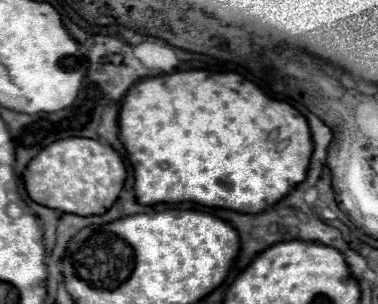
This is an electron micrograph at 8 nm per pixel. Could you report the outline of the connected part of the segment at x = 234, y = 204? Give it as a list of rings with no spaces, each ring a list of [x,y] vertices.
[[[178,70],[172,74],[160,74],[160,76],[152,76],[152,78],[144,78],[144,80],[136,82],[124,96],[118,126],[120,126],[120,140],[122,140],[124,148],[128,150],[128,158],[134,166],[134,178],[136,178],[134,192],[136,192],[136,200],[140,204],[198,202],[198,204],[204,204],[210,208],[226,208],[226,210],[236,210],[236,212],[258,214],[258,212],[272,208],[278,200],[282,200],[292,188],[296,188],[306,178],[306,170],[308,170],[310,156],[314,150],[308,122],[294,106],[290,106],[288,102],[272,100],[264,92],[260,92],[260,90],[256,92],[254,86],[252,86],[252,92],[248,92],[248,96],[246,96],[246,92],[242,92],[240,88],[234,88],[234,86],[228,86],[226,82],[222,82],[220,74],[212,74],[212,72],[204,72],[204,70],[184,70],[184,72]]]

